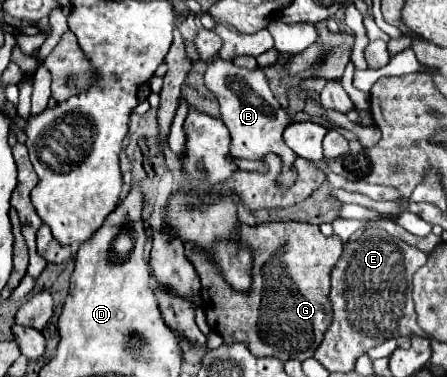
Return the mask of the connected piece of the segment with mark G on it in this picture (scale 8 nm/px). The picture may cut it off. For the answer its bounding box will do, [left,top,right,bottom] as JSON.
[186,223,342,361]

